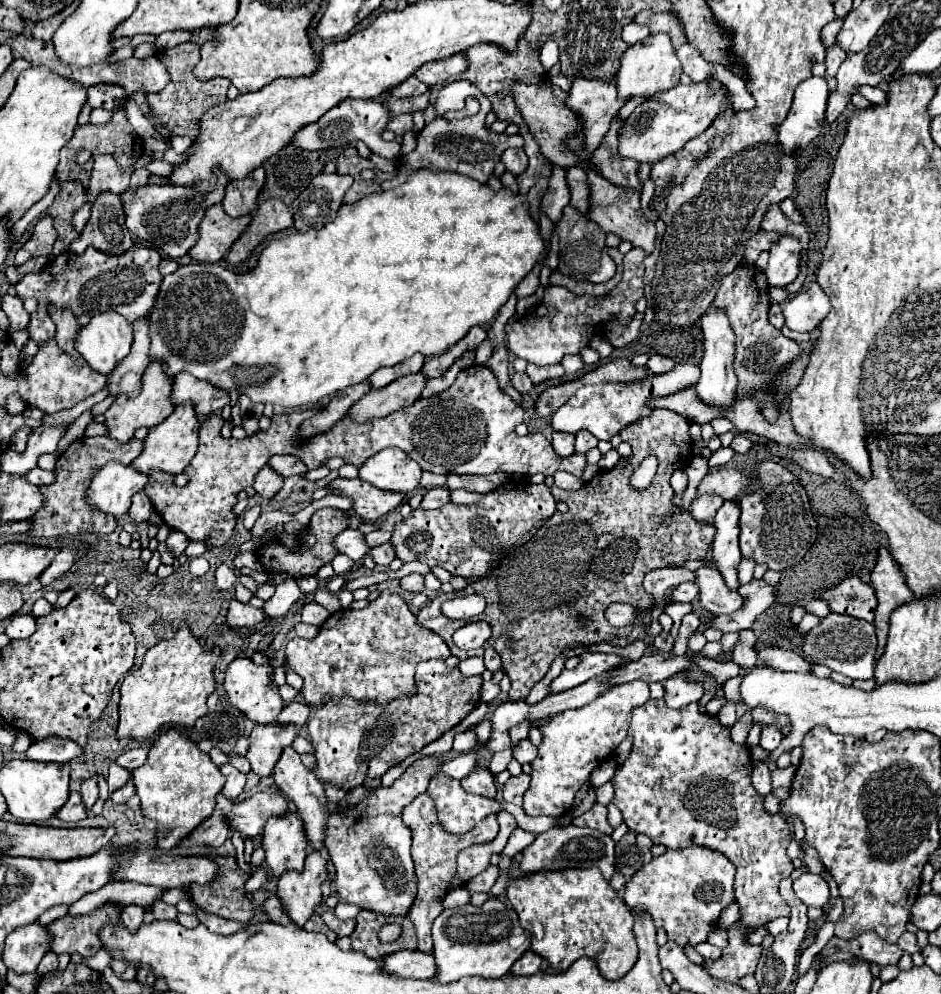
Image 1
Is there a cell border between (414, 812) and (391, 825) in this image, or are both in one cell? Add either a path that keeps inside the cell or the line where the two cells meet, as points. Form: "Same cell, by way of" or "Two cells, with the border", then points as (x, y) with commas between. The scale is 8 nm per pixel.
Two cells, with the border (415, 875), (414, 863), (410, 852), (412, 833), (403, 823), (401, 813), (409, 803), (412, 803), (419, 795), (426, 792)

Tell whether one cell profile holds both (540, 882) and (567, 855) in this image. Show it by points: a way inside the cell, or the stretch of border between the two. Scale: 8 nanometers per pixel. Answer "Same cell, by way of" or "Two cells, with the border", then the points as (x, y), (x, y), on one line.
Two cells, with the border (525, 875), (528, 875), (529, 873), (538, 873), (541, 871), (560, 871), (563, 869), (596, 867), (600, 869), (603, 879), (606, 879), (609, 882)

